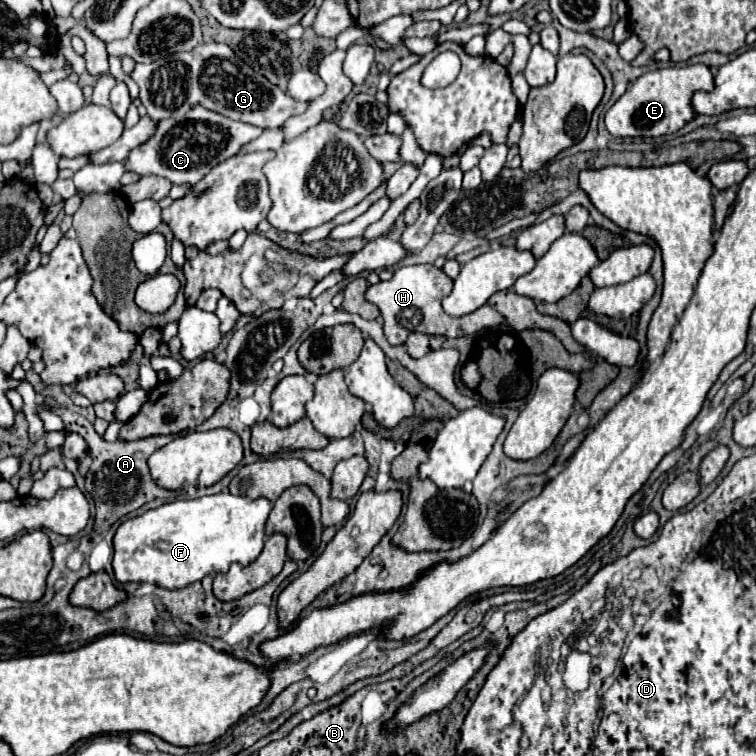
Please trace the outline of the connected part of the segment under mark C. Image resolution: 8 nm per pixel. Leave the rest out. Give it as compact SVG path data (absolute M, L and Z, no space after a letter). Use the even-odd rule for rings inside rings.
M196 106L182 118L160 120L156 134L148 142L144 142L144 146L132 150L124 164L126 170L132 170L140 176L156 174L168 178L172 184L196 184L216 164L232 158L246 142L258 138L262 132L262 128L248 126L244 122L234 122L218 112L206 110L204 106Z

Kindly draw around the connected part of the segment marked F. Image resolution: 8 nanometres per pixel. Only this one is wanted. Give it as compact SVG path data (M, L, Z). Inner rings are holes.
M220 492L194 500L162 504L142 516L124 520L114 534L114 578L118 582L150 582L160 588L178 590L208 574L228 572L230 564L248 566L264 546L264 526L272 502L250 500Z

